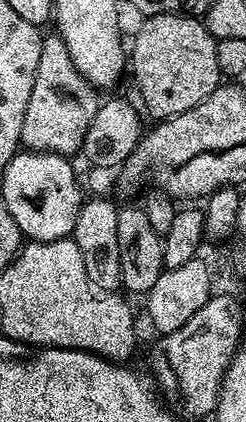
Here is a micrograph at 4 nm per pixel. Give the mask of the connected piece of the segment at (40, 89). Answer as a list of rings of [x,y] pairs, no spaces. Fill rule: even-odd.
[[[57,34],[43,35],[32,98],[28,98],[28,110],[24,110],[21,147],[73,157],[73,152],[75,155],[82,147],[99,103],[99,93],[78,73],[61,38]]]

